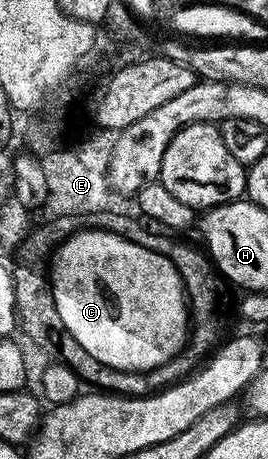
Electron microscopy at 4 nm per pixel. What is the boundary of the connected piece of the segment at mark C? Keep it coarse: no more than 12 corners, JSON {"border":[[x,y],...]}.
{"border":[[77,232],[50,265],[63,332],[149,372],[182,351],[169,256]]}

